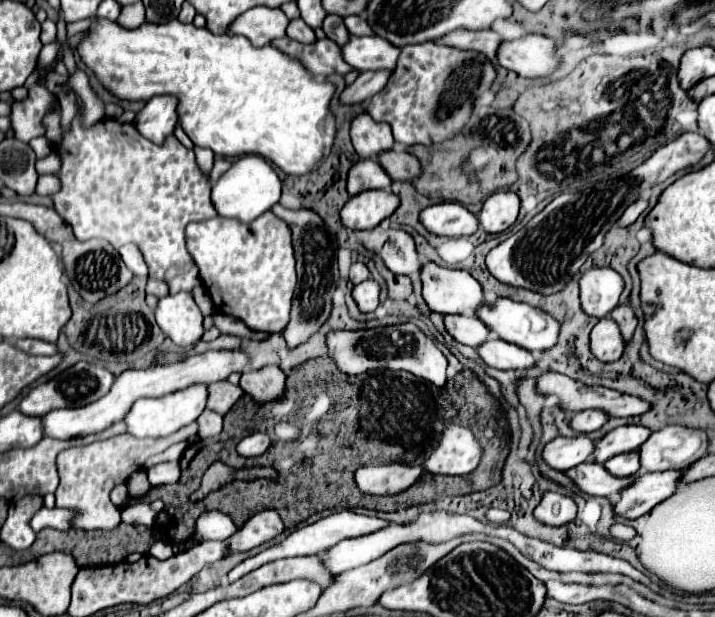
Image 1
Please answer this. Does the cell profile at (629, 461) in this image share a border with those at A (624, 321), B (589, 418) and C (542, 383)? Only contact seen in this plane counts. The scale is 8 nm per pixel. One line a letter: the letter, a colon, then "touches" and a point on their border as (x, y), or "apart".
A: apart
B: apart
C: apart

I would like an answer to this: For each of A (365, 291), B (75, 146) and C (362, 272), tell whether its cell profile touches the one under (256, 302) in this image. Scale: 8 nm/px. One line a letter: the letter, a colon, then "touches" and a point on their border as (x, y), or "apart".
A: apart
B: touches (187, 248)
C: apart

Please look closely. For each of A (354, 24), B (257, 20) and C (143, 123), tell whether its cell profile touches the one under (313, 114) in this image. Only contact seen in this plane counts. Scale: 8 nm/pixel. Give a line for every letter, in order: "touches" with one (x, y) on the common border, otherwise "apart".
A: apart
B: touches (248, 39)
C: touches (169, 95)

